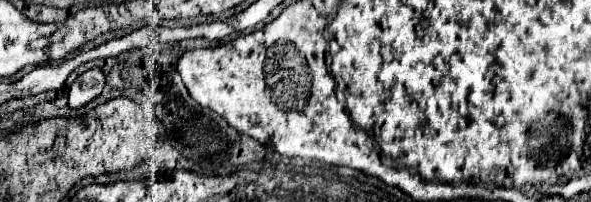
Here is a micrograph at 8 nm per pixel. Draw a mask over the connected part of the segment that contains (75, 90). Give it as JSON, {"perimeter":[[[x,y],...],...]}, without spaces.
{"perimeter":[[[91,69],[91,71],[81,73],[73,81],[73,85],[69,87],[69,95],[67,95],[69,107],[79,109],[79,107],[87,105],[91,99],[101,95],[103,87],[105,87],[105,77],[103,77],[103,73],[99,69]]]}

